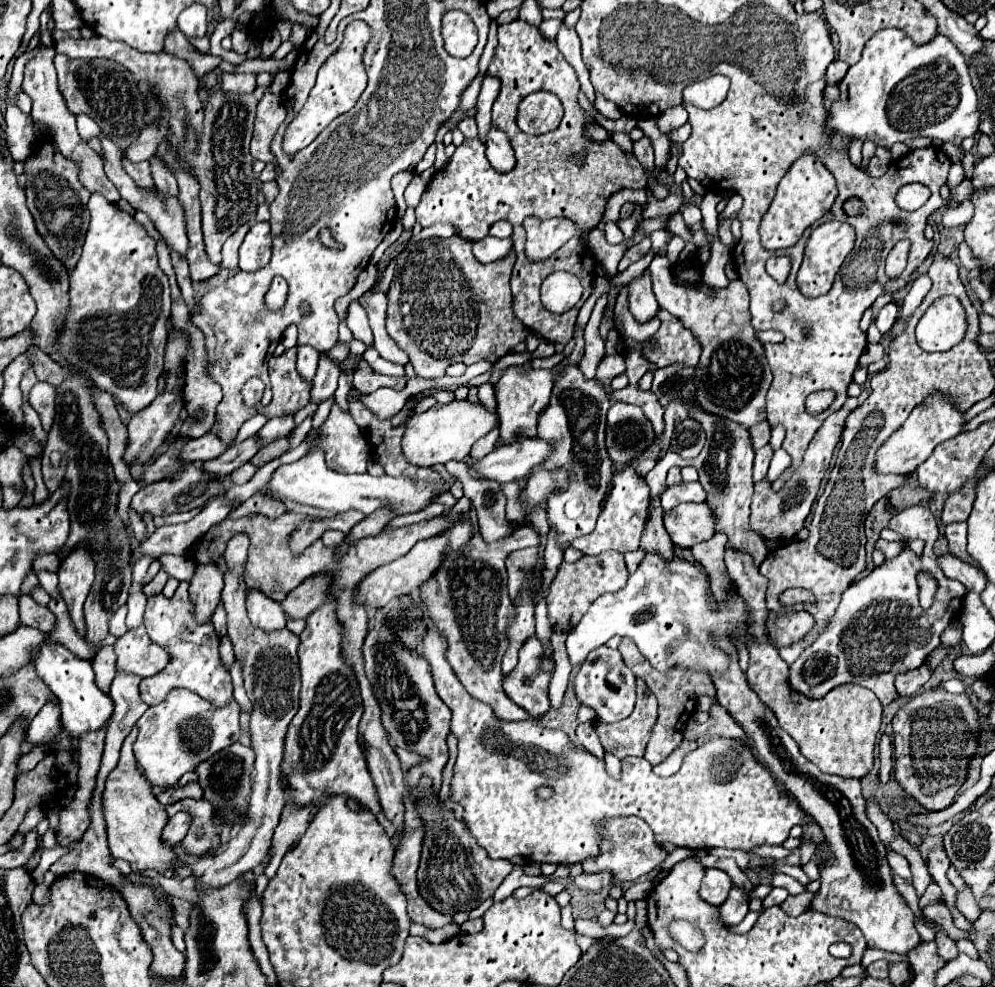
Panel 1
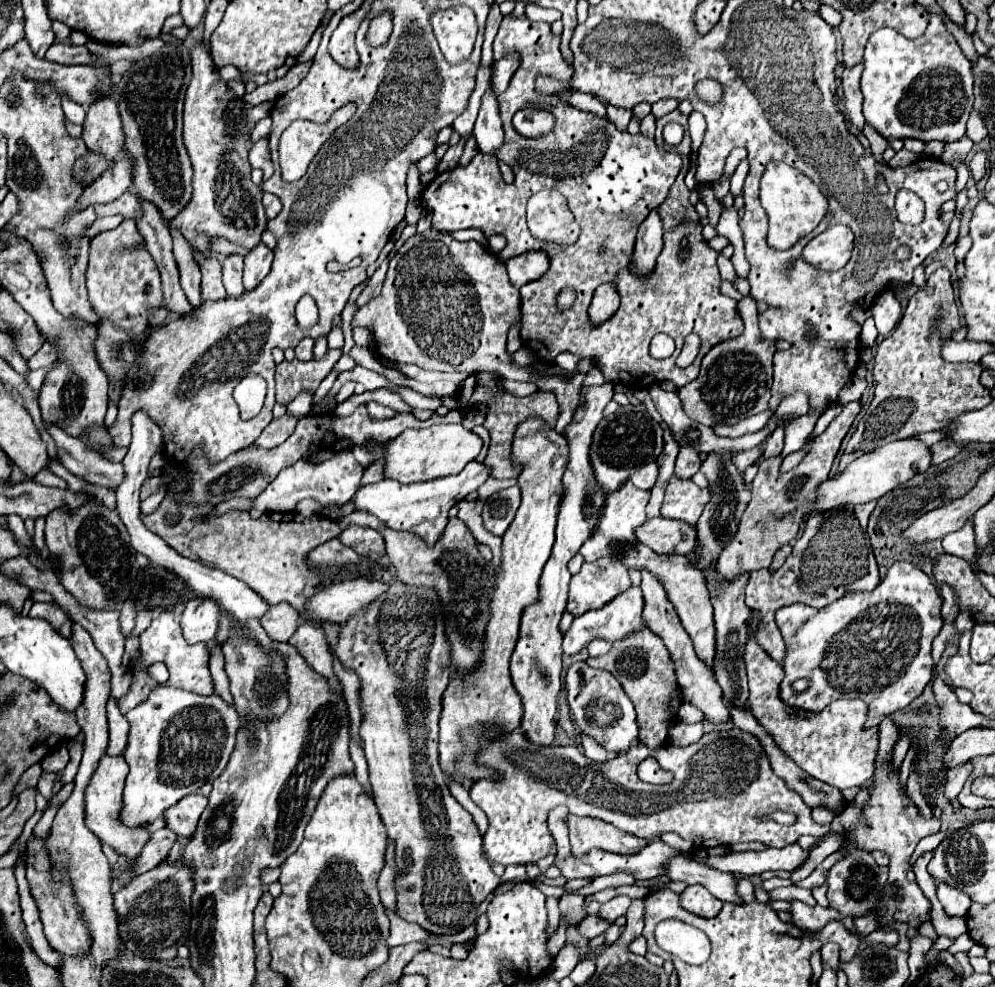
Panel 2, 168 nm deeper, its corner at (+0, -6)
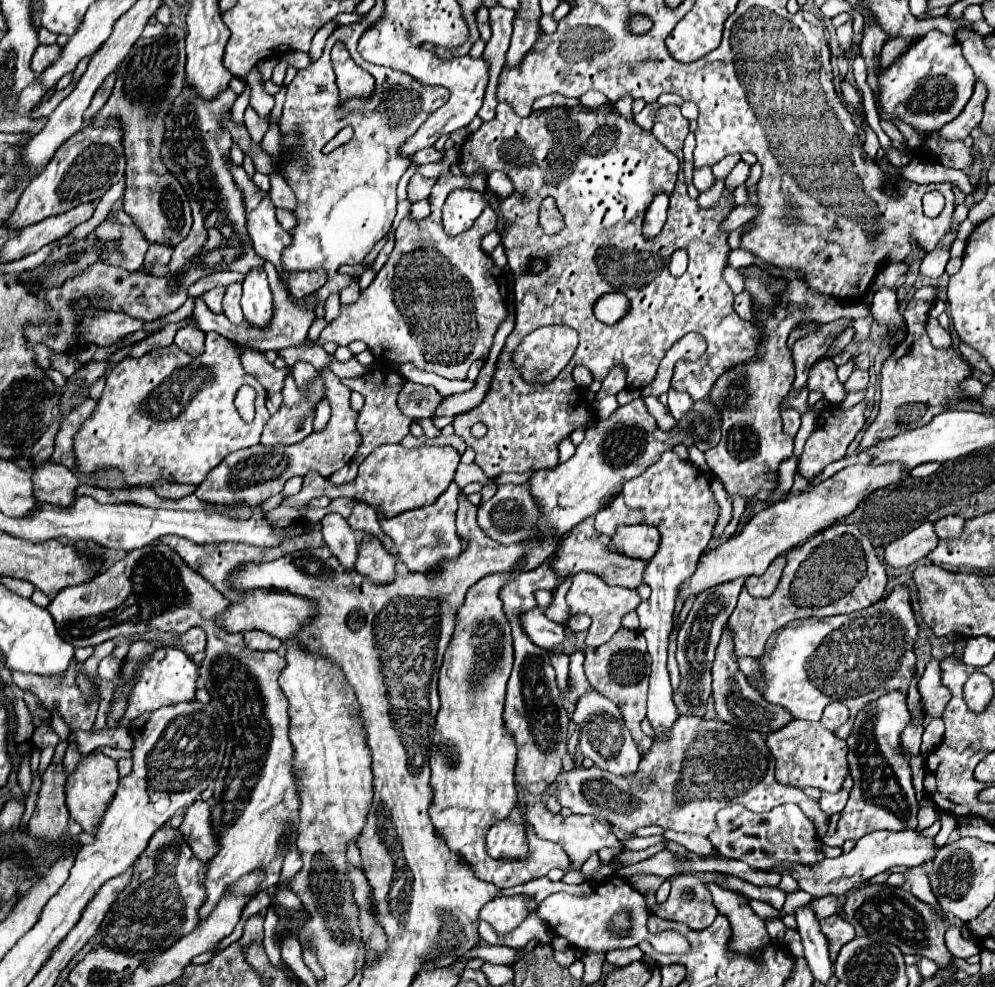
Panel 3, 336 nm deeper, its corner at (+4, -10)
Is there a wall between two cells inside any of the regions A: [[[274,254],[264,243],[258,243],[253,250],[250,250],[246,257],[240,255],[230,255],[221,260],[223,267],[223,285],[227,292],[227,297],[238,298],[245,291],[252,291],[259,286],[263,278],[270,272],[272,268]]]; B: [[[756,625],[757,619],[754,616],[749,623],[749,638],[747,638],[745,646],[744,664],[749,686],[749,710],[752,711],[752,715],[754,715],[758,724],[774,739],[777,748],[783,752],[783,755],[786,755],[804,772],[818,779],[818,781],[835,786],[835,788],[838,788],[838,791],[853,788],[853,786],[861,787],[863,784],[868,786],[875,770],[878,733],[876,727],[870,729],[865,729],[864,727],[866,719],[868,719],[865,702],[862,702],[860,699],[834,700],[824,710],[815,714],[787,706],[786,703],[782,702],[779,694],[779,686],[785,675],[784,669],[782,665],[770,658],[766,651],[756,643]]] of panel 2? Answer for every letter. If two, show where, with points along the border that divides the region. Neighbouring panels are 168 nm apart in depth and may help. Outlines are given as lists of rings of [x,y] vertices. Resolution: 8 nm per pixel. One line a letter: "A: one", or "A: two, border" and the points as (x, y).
A: two, border (243, 257), (242, 284), (244, 291)
B: one

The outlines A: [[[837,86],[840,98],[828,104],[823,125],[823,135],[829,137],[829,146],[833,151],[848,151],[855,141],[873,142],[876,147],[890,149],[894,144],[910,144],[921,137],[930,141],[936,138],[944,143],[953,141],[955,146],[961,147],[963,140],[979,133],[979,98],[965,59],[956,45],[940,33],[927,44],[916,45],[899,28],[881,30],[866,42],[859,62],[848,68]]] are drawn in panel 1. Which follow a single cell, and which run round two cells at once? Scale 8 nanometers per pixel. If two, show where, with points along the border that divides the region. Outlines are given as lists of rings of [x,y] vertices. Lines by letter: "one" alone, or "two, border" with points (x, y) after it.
A: one

